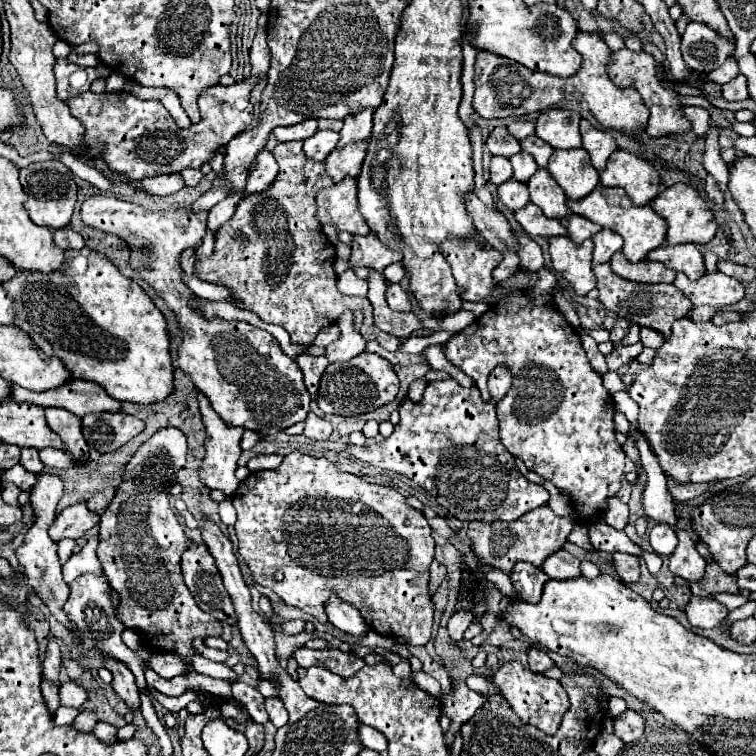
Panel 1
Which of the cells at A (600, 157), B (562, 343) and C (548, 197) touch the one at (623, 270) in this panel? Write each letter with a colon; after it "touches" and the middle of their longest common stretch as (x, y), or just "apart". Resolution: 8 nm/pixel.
A: apart
B: apart
C: apart

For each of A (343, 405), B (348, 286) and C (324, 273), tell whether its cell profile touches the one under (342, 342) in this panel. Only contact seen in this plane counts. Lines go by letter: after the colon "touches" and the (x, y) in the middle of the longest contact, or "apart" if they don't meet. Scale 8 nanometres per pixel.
A: touches (349, 359)
B: apart
C: touches (342, 314)

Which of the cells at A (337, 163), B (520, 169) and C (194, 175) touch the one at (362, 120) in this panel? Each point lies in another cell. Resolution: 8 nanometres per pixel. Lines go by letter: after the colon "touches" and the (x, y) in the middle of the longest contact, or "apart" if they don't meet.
A: touches (353, 142)
B: apart
C: apart

